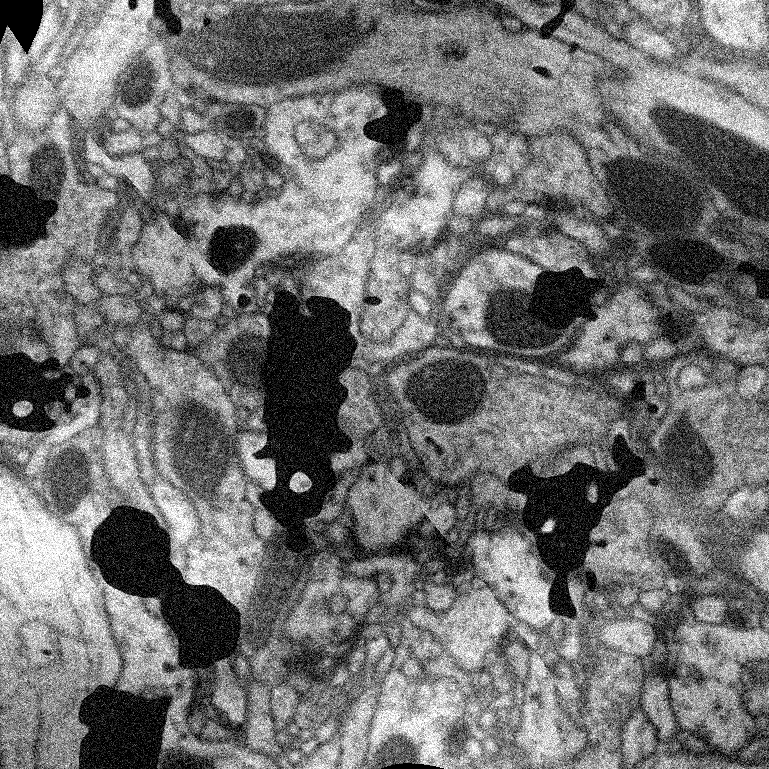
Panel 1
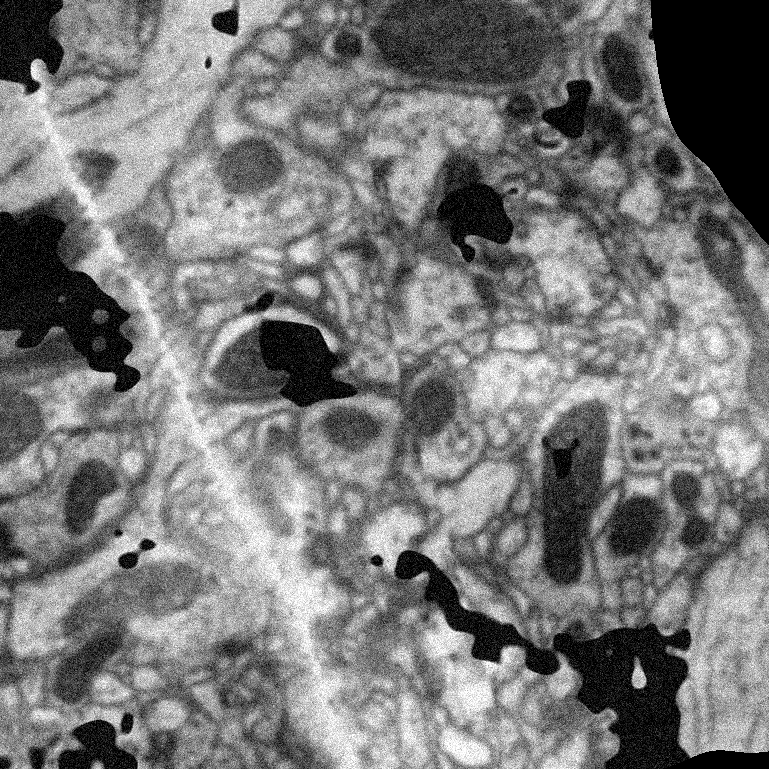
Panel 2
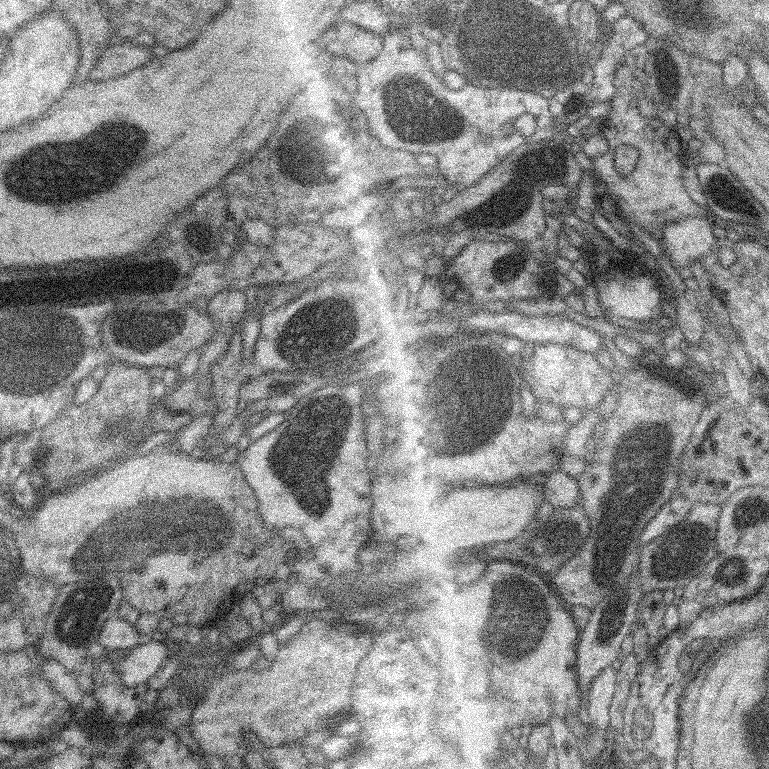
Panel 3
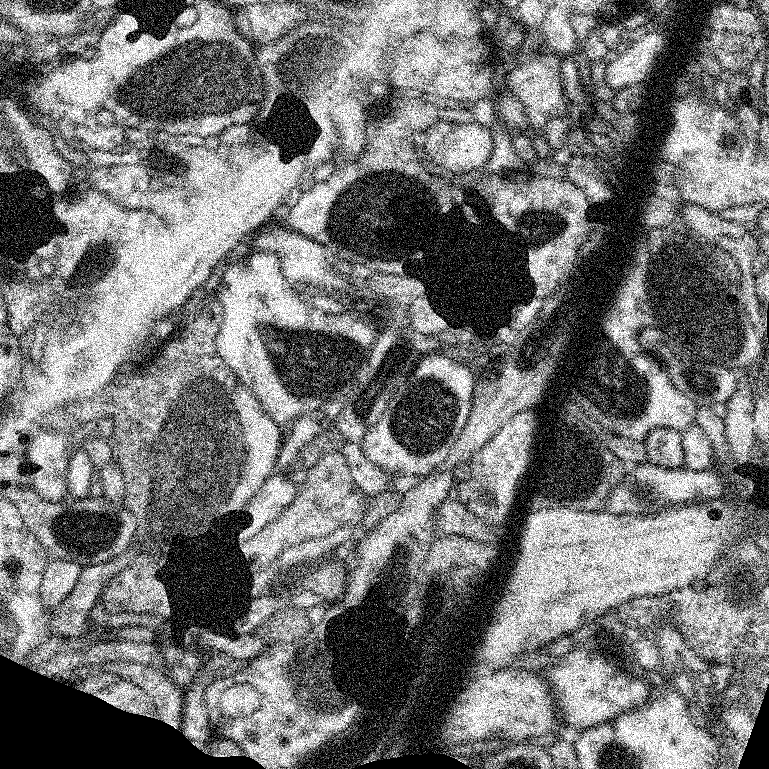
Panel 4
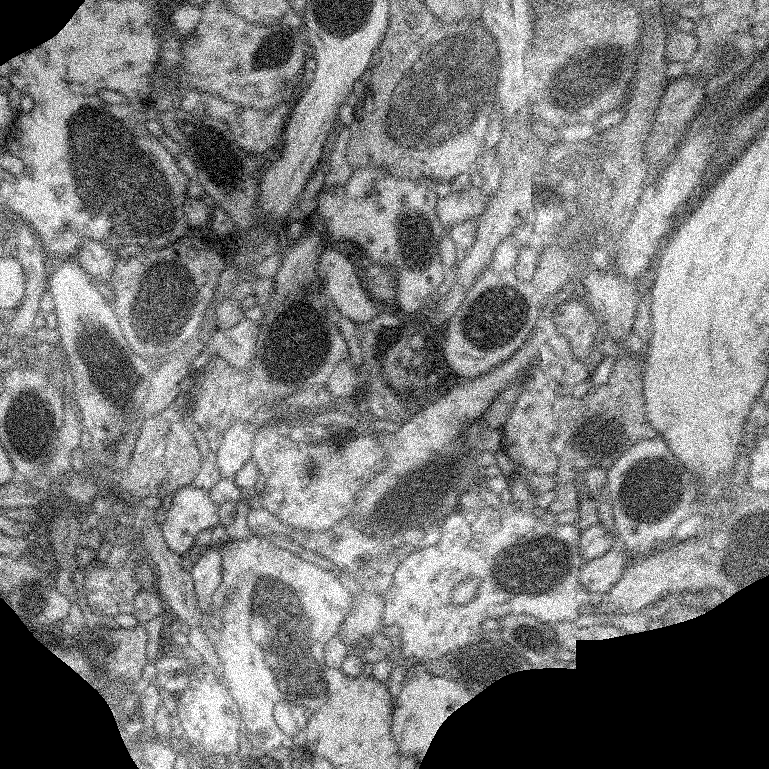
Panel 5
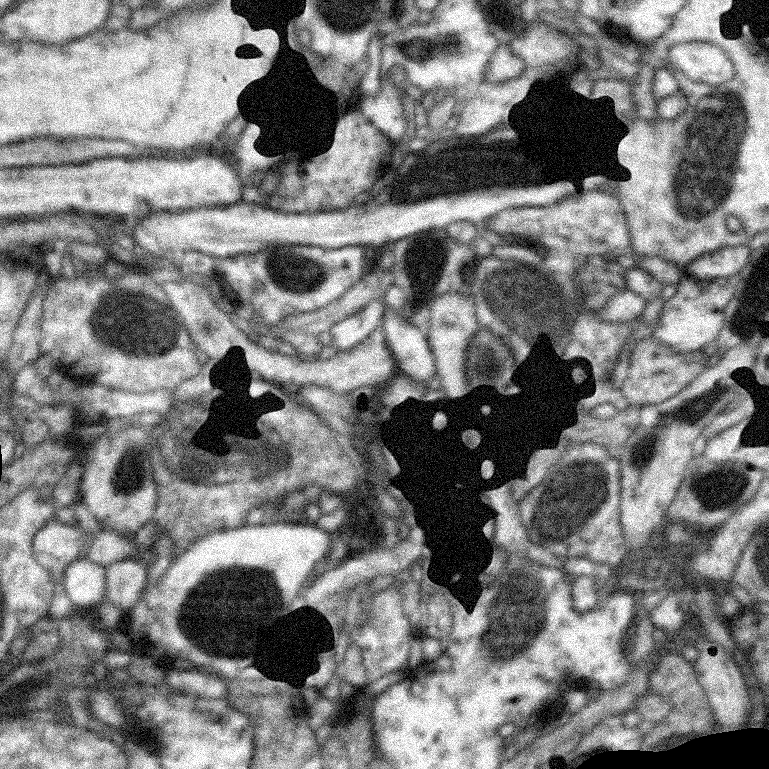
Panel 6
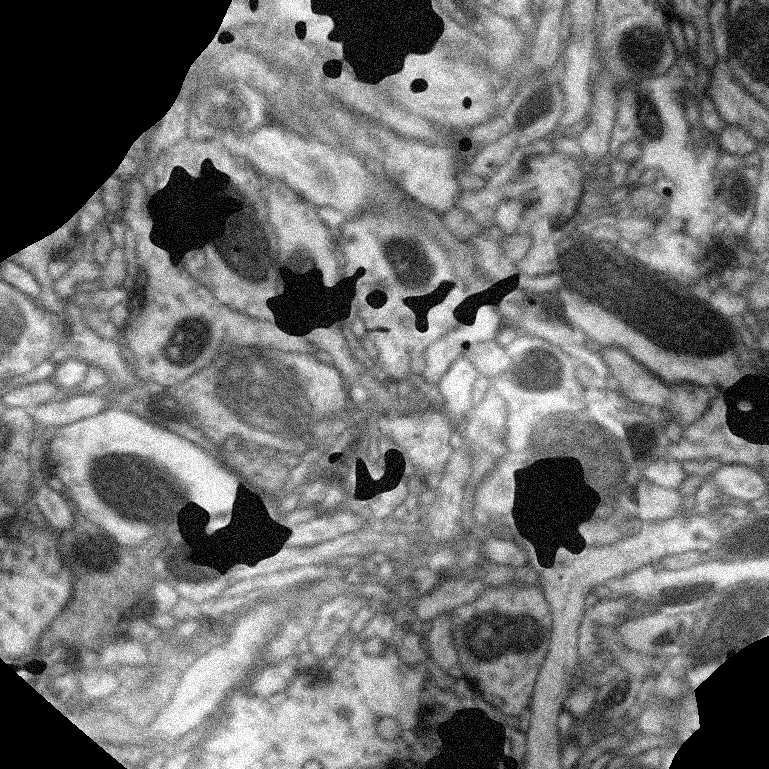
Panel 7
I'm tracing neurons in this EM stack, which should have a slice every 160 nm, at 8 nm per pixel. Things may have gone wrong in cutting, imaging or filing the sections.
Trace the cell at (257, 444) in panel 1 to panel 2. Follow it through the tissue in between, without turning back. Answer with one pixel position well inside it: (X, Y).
(461, 509)

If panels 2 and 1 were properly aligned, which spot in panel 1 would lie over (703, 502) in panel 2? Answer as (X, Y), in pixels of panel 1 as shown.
(52, 479)

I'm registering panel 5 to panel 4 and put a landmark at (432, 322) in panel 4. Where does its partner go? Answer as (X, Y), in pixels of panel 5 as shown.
(401, 358)

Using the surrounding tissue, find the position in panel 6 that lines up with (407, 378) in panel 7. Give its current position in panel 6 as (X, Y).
(340, 347)

